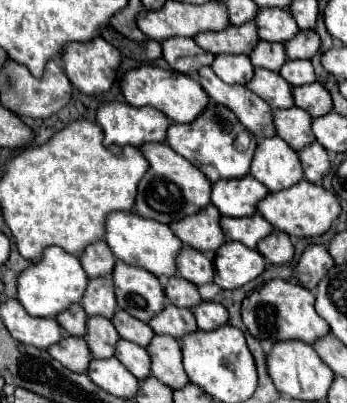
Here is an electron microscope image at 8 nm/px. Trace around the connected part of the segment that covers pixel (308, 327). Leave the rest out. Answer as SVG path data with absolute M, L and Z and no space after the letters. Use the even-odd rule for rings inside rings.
M269 280L259 290L253 290L243 300L241 314L243 314L243 322L245 322L247 330L255 338L267 338L271 342L303 340L303 342L311 344L313 340L329 334L329 326L325 324L325 320L321 320L317 316L317 312L313 312L313 294L305 288L301 288L299 284L291 284L287 280Z

